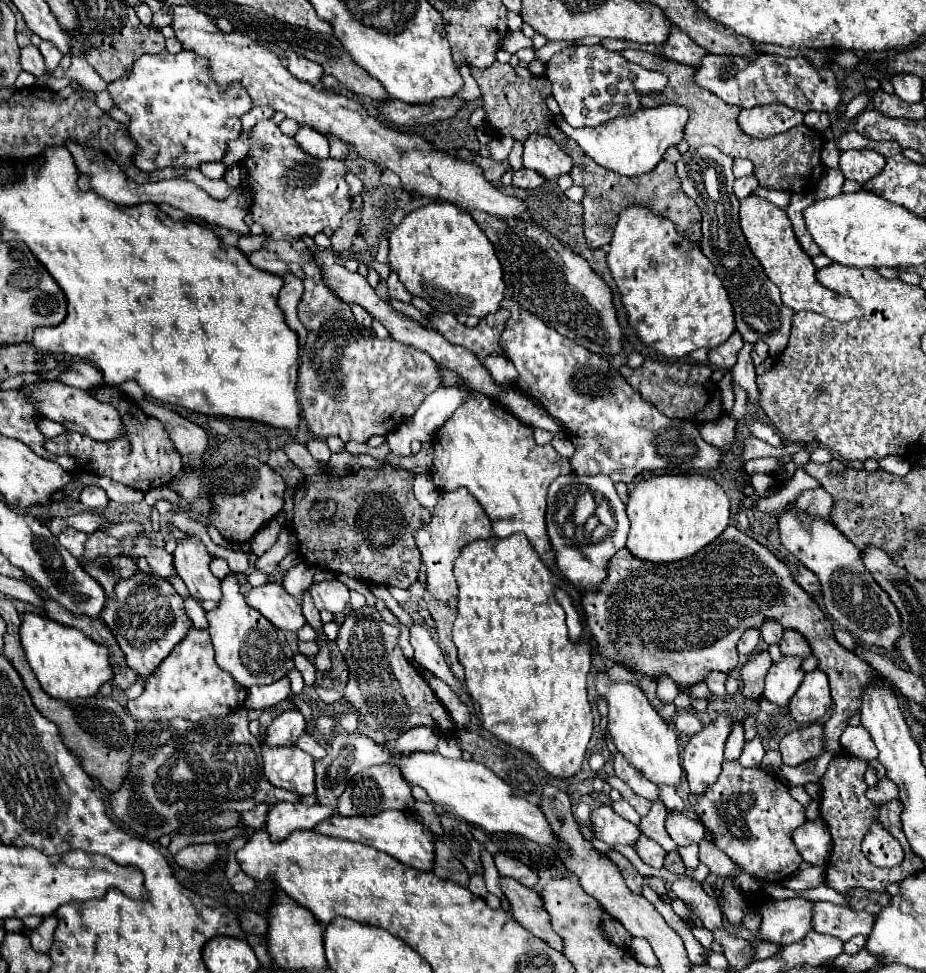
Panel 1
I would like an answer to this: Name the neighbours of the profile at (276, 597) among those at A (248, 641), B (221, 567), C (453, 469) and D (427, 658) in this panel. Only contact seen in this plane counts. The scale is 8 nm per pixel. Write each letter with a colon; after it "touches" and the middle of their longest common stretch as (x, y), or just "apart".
A: touches (264, 615)
B: apart
C: apart
D: apart

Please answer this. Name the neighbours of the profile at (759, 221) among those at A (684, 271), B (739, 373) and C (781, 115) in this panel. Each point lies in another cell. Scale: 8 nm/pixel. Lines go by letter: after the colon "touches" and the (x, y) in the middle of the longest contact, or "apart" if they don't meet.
A: apart
B: apart
C: apart

